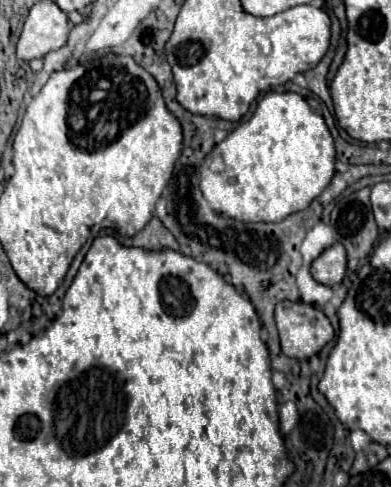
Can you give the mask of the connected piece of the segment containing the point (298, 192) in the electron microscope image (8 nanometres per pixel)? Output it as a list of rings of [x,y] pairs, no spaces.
[[[267,92],[261,96],[259,104],[257,104],[257,110],[255,114],[251,116],[251,120],[239,124],[221,144],[215,146],[215,150],[207,156],[205,164],[201,166],[201,192],[209,204],[211,210],[215,212],[221,212],[229,218],[235,218],[235,220],[241,220],[241,222],[281,222],[285,220],[289,214],[293,212],[299,212],[299,210],[305,210],[331,182],[335,174],[335,142],[333,142],[333,136],[323,120],[323,116],[319,116],[317,112],[311,110],[309,102],[301,96],[301,94],[295,94],[295,92]]]

